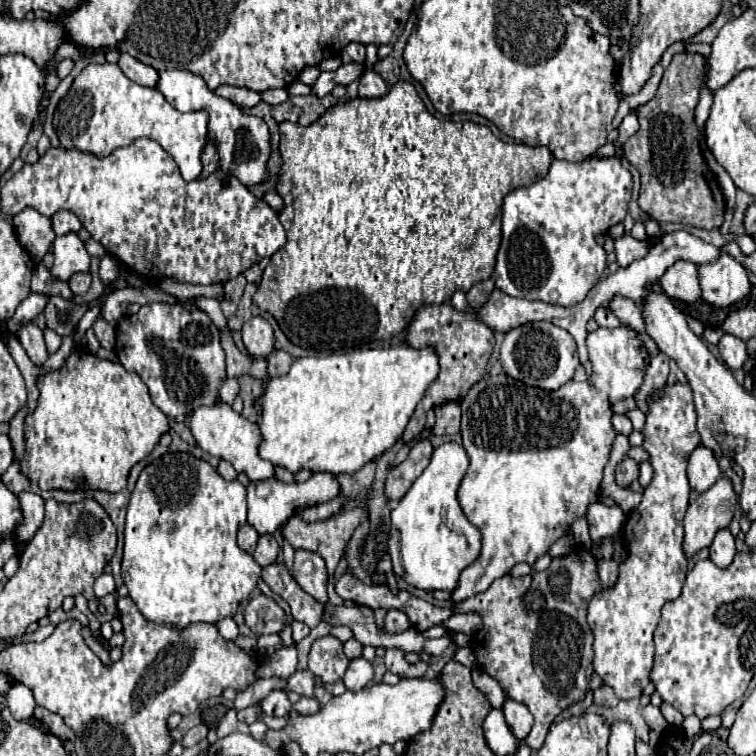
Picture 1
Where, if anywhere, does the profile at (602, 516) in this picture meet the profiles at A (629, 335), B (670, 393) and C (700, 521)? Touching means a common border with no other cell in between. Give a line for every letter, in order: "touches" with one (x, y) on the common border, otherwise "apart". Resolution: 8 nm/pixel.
A: touches (589, 506)
B: touches (623, 526)
C: apart

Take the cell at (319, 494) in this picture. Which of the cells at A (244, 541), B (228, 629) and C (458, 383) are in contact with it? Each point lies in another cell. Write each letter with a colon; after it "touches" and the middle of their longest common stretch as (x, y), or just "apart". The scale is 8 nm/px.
A: touches (254, 527)
B: apart
C: apart

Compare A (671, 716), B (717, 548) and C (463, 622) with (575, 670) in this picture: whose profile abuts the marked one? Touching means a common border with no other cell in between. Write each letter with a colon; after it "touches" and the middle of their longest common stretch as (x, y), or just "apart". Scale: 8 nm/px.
A: apart
B: apart
C: touches (477, 613)

